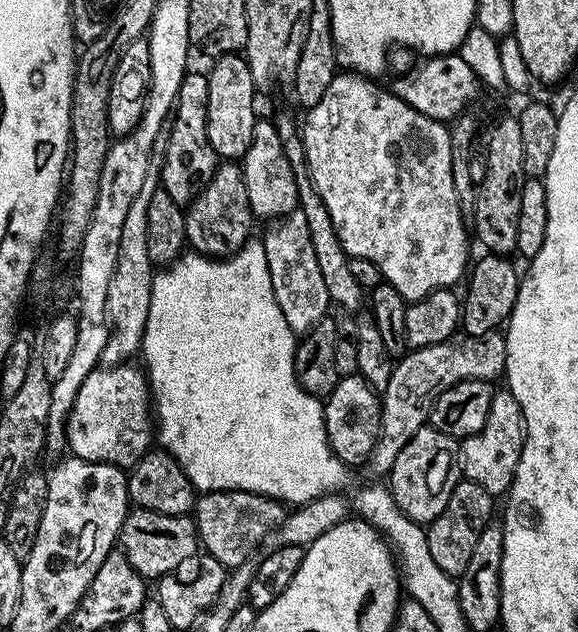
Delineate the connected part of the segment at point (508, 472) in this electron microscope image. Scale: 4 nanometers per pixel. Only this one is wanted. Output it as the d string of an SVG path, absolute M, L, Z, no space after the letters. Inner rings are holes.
M496 389L493 404L489 404L489 417L485 420L485 428L462 439L459 447L462 477L473 484L481 484L481 488L485 488L485 492L493 496L506 495L511 488L511 481L515 478L517 464L521 460L524 437L521 404L517 404L510 390Z

